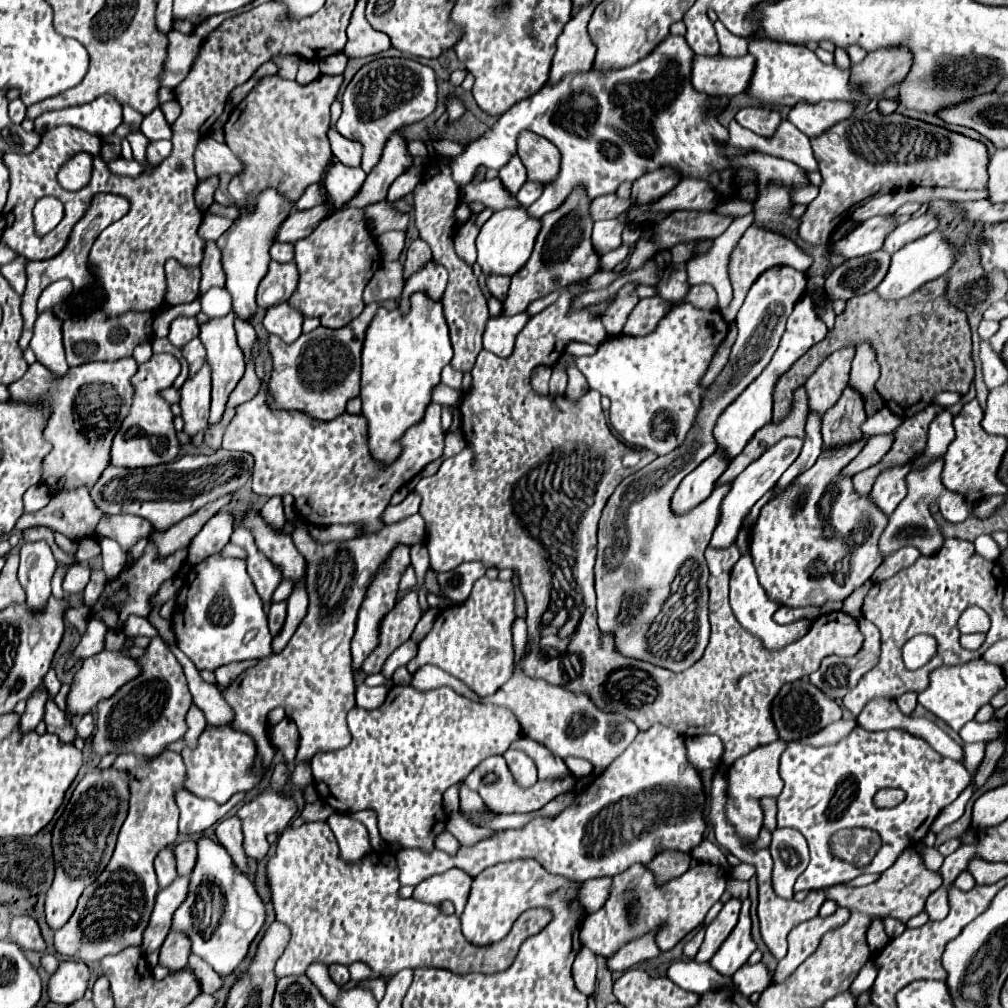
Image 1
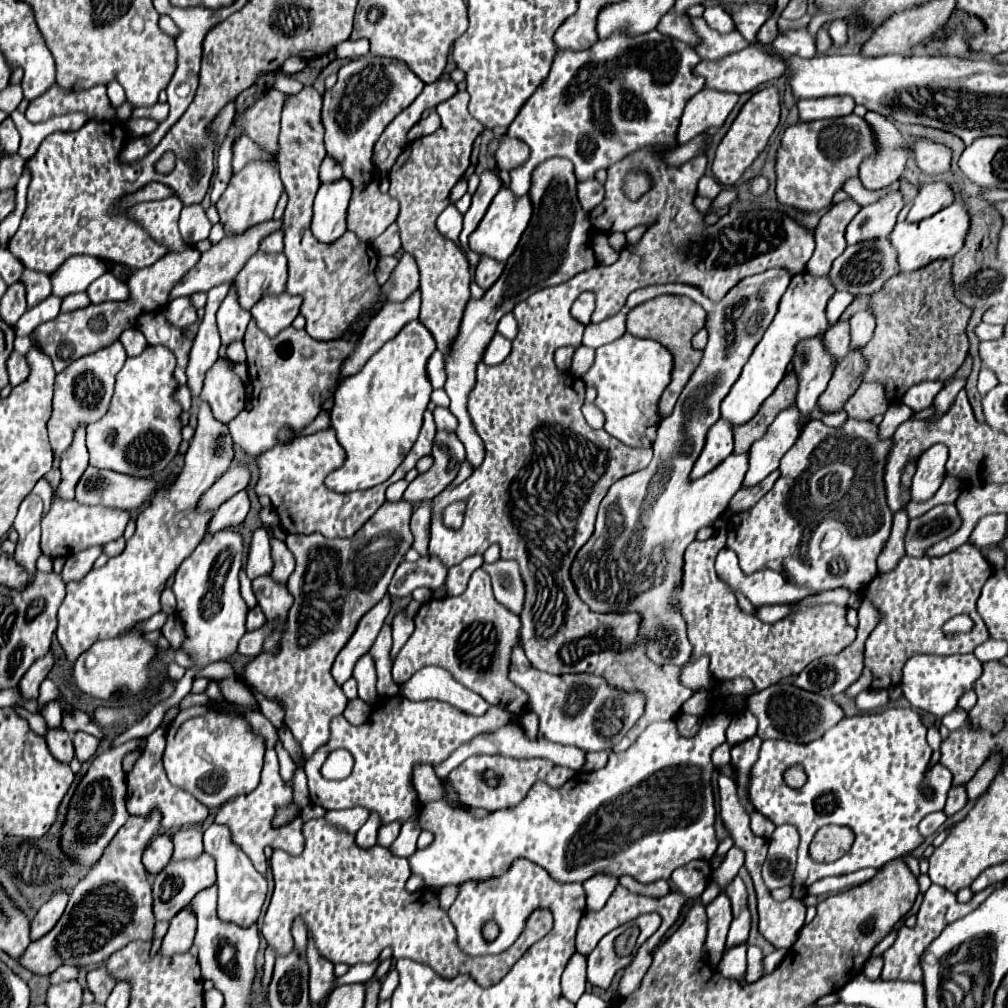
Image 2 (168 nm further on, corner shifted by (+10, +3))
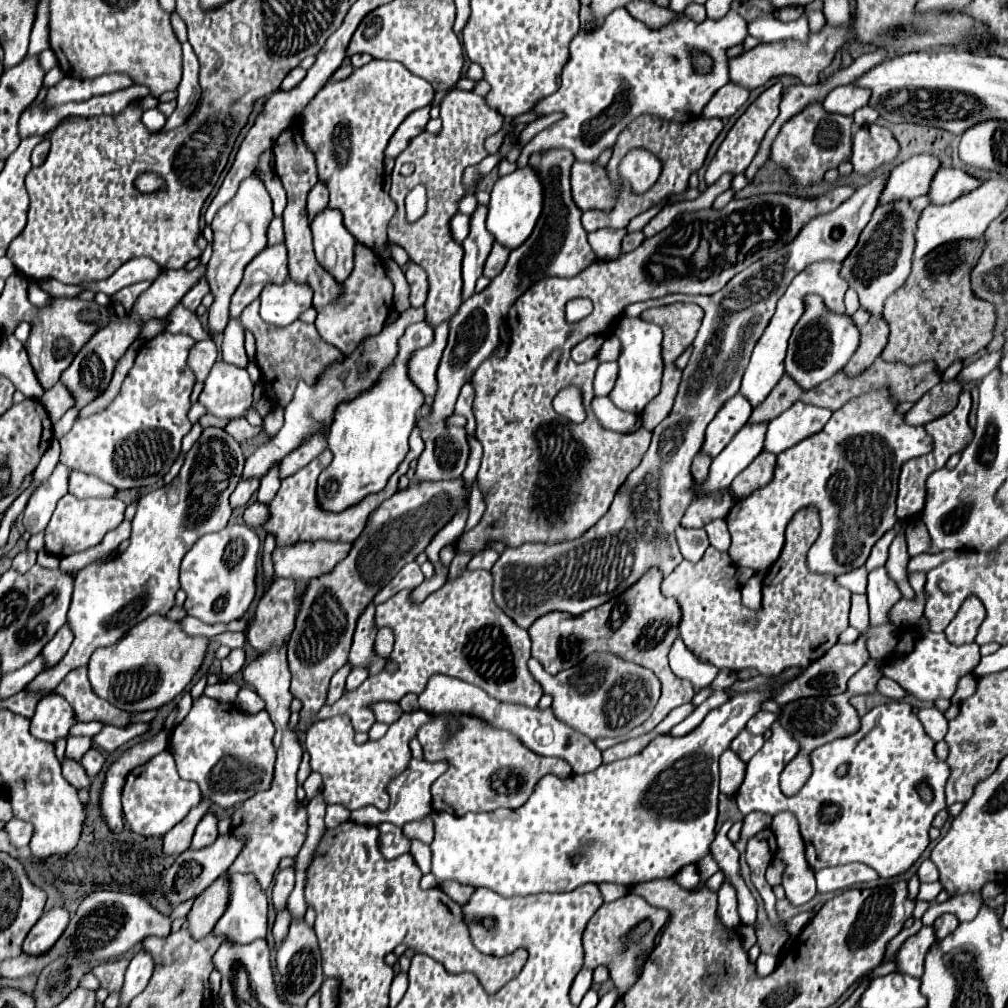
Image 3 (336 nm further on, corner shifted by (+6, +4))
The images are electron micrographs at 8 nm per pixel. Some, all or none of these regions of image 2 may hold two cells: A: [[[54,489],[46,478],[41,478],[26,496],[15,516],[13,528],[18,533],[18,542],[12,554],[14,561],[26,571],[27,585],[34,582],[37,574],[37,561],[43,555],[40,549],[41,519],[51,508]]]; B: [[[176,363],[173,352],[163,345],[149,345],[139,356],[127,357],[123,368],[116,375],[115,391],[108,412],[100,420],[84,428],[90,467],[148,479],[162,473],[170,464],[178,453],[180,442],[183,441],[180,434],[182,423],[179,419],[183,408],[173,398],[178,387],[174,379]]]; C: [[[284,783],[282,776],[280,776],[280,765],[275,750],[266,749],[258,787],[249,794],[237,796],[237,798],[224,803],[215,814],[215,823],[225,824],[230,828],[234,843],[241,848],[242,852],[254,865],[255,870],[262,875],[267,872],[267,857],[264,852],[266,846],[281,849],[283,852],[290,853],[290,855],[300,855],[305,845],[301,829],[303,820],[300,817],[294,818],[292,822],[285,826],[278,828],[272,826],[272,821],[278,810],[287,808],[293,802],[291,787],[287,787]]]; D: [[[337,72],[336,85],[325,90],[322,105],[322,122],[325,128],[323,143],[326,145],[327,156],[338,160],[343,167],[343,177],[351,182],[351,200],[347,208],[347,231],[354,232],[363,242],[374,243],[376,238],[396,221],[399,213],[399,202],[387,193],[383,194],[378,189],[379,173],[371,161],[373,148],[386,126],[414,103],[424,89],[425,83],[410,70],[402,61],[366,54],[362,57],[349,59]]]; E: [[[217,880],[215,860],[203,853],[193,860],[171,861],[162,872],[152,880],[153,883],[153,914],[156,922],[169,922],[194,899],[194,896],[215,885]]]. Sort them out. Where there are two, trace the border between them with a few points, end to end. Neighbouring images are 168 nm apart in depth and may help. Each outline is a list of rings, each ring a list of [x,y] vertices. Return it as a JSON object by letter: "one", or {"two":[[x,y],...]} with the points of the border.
{"A":{"two":[[32,492],[36,493],[41,499],[41,515],[43,517]]},"B":"one","C":"one","D":"one","E":"one"}

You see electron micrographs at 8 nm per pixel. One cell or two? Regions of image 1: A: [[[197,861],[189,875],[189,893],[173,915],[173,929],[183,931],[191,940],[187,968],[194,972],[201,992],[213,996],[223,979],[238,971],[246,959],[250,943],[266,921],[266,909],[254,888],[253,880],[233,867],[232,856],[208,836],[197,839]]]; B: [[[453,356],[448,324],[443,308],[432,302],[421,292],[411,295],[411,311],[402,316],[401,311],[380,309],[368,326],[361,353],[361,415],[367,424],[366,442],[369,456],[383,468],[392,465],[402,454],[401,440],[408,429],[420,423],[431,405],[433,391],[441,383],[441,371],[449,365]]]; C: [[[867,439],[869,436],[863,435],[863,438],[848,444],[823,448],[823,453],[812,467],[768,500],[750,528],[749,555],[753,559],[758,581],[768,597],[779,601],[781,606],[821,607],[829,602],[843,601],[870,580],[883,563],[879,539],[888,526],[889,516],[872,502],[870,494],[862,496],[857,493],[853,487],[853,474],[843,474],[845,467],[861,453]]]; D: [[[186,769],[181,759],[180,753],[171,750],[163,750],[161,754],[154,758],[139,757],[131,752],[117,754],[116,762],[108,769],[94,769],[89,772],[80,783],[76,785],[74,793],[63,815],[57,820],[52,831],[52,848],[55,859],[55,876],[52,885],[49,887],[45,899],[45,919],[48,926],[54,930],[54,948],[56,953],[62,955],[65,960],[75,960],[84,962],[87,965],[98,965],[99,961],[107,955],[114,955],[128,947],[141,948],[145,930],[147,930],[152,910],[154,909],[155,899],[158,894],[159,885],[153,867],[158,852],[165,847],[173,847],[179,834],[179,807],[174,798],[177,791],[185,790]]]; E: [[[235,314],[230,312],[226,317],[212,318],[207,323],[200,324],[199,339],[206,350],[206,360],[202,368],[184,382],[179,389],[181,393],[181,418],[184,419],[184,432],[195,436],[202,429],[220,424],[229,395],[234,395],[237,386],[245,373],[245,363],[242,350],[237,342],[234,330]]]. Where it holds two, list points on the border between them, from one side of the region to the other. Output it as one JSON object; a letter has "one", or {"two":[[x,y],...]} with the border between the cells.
{"A":{"two":[[191,954],[197,954],[221,978]]},"B":"one","C":"one","D":{"two":[[111,767],[128,777],[127,815],[107,864],[80,893],[73,912],[55,932]]},"E":{"two":[[205,362],[210,367],[208,426]]}}

